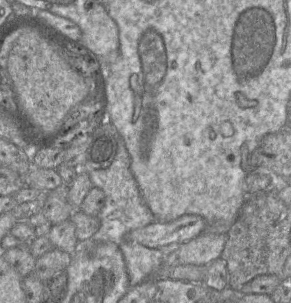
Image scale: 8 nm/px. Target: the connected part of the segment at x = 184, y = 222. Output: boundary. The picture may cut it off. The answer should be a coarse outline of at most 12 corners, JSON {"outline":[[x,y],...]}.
{"outline":[[201,216],[154,221],[124,239],[160,249],[190,241],[206,229]]}

